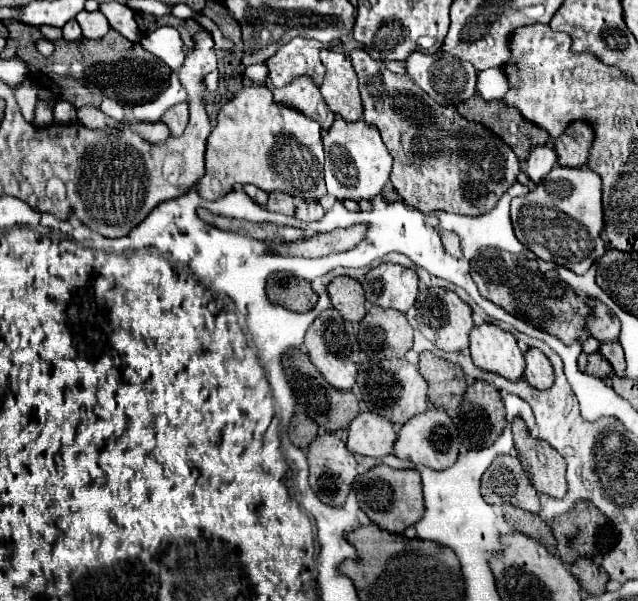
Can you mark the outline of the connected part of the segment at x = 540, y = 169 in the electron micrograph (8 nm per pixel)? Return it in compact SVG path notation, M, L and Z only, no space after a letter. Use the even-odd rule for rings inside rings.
M552 144L536 146L530 152L528 162L524 162L524 172L532 178L532 182L540 182L556 164L558 164L558 160L556 160Z

